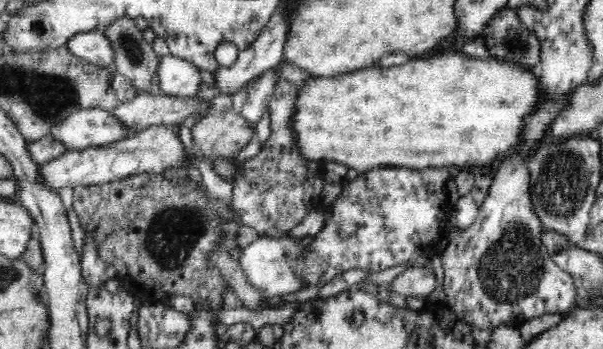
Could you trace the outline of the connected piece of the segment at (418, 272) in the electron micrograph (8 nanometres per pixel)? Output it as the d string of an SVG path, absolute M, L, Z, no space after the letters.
M428 266L408 268L401 272L384 290L409 298L427 298L435 290L435 273Z

